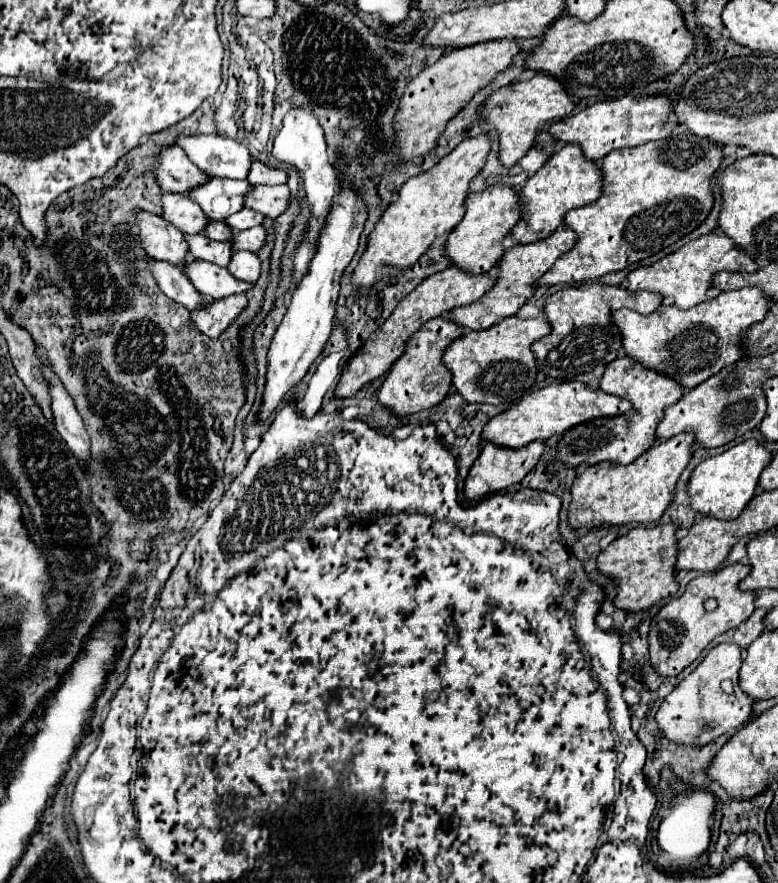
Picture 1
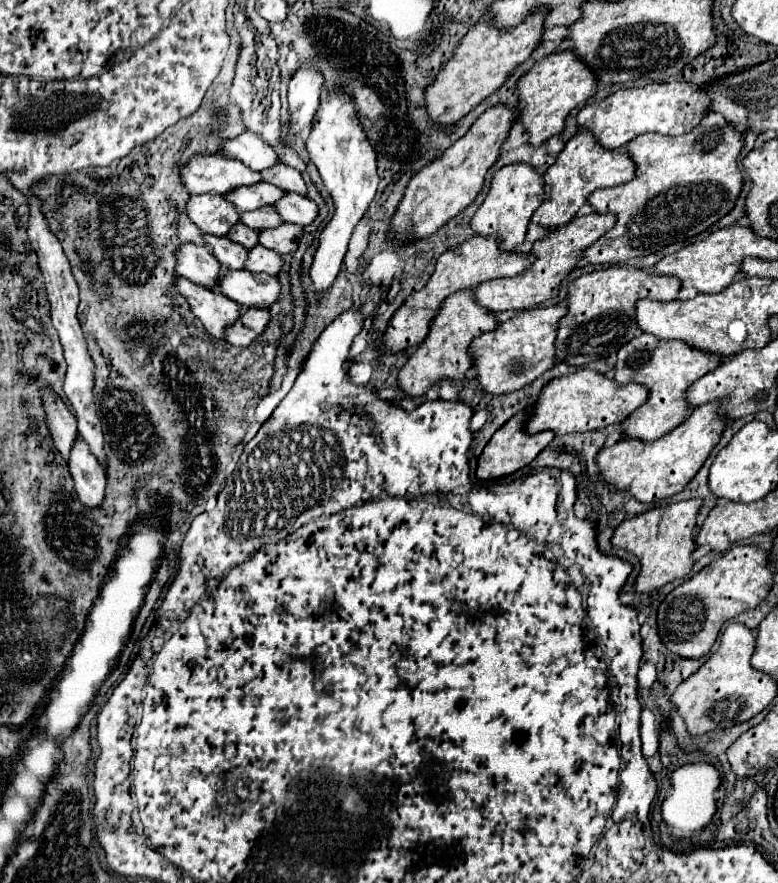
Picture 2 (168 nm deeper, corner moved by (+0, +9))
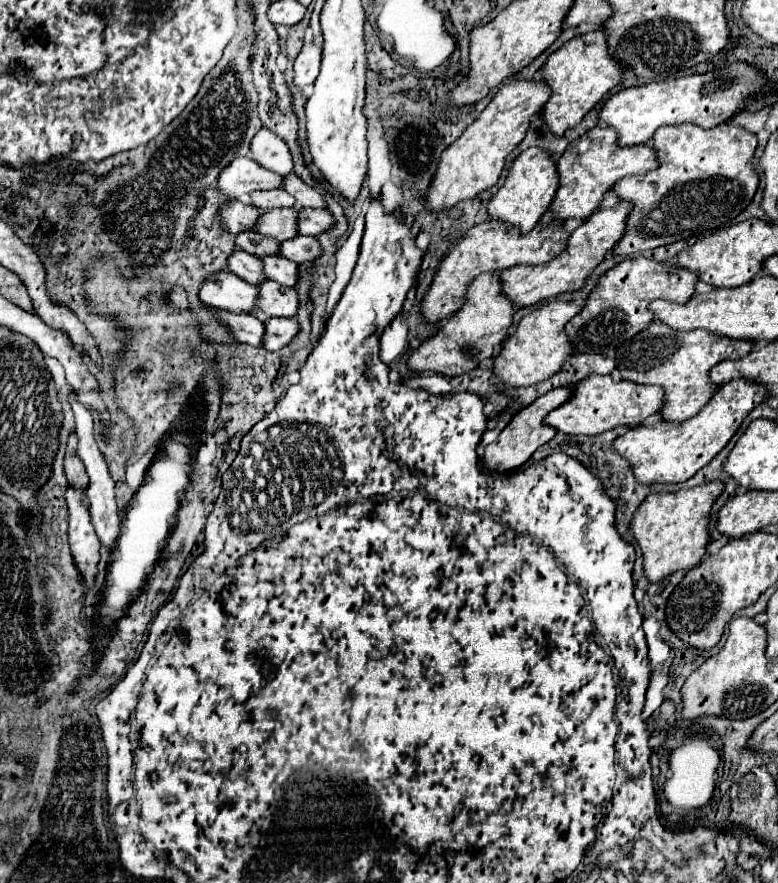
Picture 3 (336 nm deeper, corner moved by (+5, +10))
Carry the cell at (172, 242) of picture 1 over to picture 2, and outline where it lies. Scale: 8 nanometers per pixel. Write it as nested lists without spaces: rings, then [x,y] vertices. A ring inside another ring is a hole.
[[[185,244],[177,254],[177,274],[195,282],[197,286],[215,288],[221,278],[221,264],[205,246]]]

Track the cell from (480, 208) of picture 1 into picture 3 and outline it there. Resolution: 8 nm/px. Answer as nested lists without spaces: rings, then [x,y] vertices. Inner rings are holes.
[[[530,147],[514,159],[504,185],[498,189],[498,193],[488,203],[488,215],[490,219],[518,227],[520,233],[526,235],[534,229],[538,219],[548,209],[550,201],[554,199],[556,189],[558,189],[558,173],[556,173],[556,165],[550,161],[550,153]]]

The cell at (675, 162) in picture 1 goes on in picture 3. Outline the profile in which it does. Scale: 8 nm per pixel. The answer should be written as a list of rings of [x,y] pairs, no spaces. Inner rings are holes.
[[[686,123],[686,125],[660,127],[648,143],[656,151],[658,167],[642,177],[624,177],[618,183],[614,183],[614,187],[610,189],[614,191],[616,197],[620,197],[622,201],[632,201],[634,205],[634,211],[630,211],[630,217],[626,217],[626,231],[620,243],[614,245],[612,255],[622,255],[622,257],[638,255],[648,249],[656,249],[660,245],[676,243],[680,239],[690,239],[694,235],[722,229],[736,215],[740,215],[752,201],[758,187],[758,175],[754,173],[750,163],[758,143],[754,133],[726,123],[714,129],[702,129],[692,123]]]

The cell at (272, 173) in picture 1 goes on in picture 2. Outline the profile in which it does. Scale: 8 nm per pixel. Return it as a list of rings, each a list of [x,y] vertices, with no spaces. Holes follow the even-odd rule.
[[[279,164],[279,166],[273,166],[271,170],[263,170],[263,180],[281,188],[281,190],[287,190],[287,192],[297,192],[301,196],[307,196],[307,188],[305,188],[305,182],[299,174],[299,170],[291,168],[291,166],[285,166],[285,164]]]

